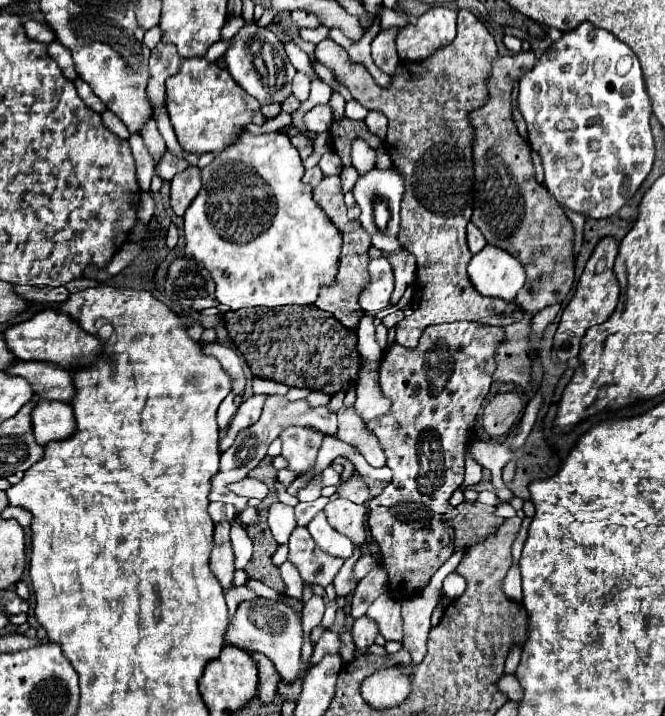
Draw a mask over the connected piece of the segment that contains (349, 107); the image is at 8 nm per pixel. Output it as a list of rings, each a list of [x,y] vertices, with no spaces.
[[[356,100],[346,102],[346,114],[344,114],[346,118],[350,118],[350,120],[364,120],[366,114],[368,114],[368,110],[360,102],[356,102]]]

